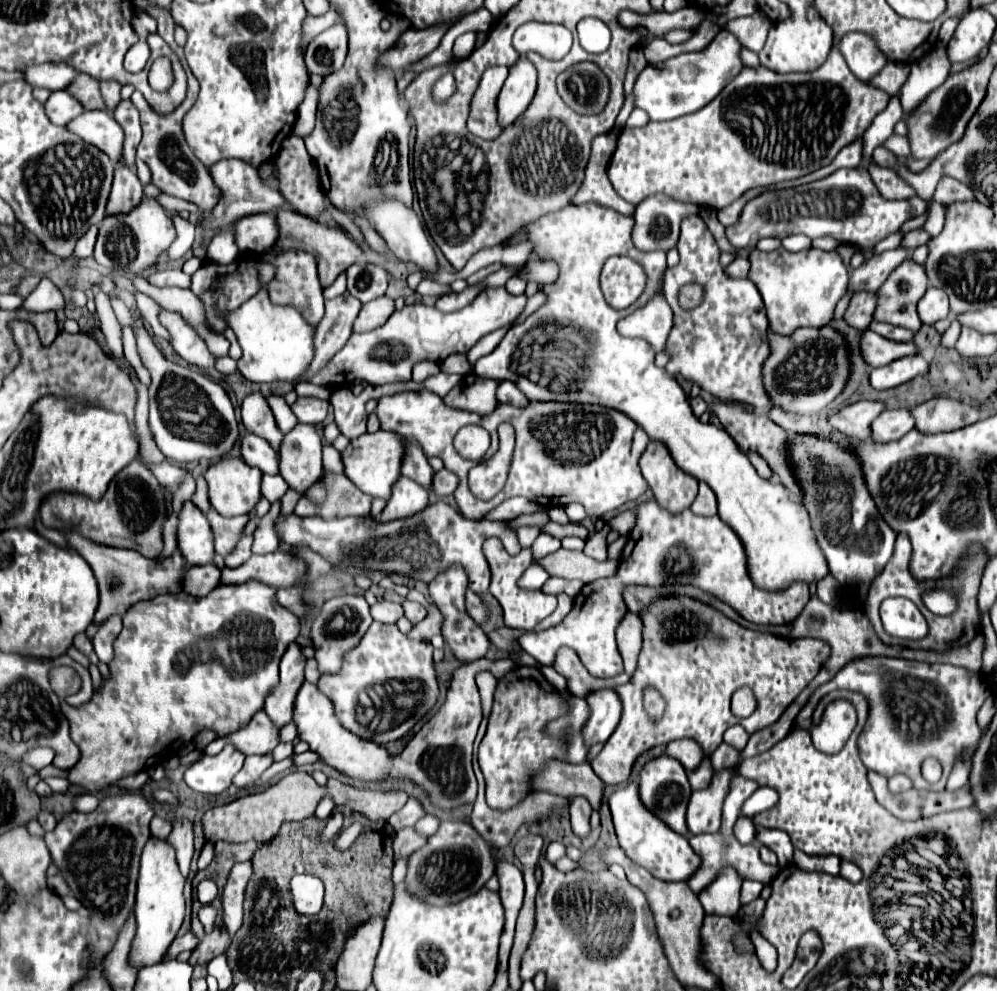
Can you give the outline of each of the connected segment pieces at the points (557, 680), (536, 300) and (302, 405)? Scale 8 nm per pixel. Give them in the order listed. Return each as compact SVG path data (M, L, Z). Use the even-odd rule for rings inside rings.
M541 666L540 670L545 678L552 683L552 685L558 690L565 690L567 688L567 679L563 678L557 673L554 668L549 666Z
M537 292L535 296L531 296L531 298L529 298L529 302L527 302L527 306L525 306L525 310L523 310L523 314L521 314L521 318L519 318L517 322L521 322L523 318L527 318L529 314L533 314L533 312L535 312L537 308L541 308L545 302L547 302L545 292Z
M297 398L297 402L291 406L299 422L303 424L319 424L325 420L329 402L319 398Z

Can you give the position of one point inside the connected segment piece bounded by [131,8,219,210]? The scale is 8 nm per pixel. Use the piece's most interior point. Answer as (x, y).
(176, 170)

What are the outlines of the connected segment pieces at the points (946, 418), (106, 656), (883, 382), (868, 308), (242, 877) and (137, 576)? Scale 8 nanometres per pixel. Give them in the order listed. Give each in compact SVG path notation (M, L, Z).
M931 398L911 410L917 420L917 430L923 432L951 432L981 420L979 408L957 398Z
M111 618L111 622L107 622L107 626L99 626L99 630L93 638L93 648L101 662L109 664L115 658L113 642L119 632L121 632L121 618Z
M921 354L911 356L911 358L901 358L887 366L873 368L871 370L871 386L875 390L889 390L889 388L905 384L925 372L927 372L927 362L921 358Z
M861 290L851 298L851 304L849 304L849 310L845 314L845 320L855 328L865 330L873 322L875 308L877 308L877 292Z
M249 862L235 864L223 890L223 922L231 934L235 934L243 922L243 892L249 876L251 876Z
M67 532L65 540L67 540L69 548L77 550L89 562L89 566L97 578L97 586L99 586L99 608L95 612L97 626L115 614L123 616L133 604L137 604L141 600L151 600L159 594L179 594L183 590L183 576L185 576L187 564L179 550L175 550L175 562L173 560L159 562L159 560L149 560L135 550L95 544L77 532Z

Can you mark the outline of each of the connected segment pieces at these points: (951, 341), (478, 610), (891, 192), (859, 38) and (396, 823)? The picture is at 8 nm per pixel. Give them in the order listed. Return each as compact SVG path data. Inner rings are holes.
M954 320L950 328L943 334L940 345L943 347L954 347L961 332L961 325L958 321Z
M467 590L467 594L465 594L465 606L467 606L469 616L471 616L477 624L481 624L481 622L485 622L485 620L489 618L487 606L485 606L483 600L481 600L475 592L471 592L471 590Z
M867 166L875 186L879 186L879 192L889 198L889 200L899 200L899 198L913 198L917 192L913 190L911 184L907 184L895 170L891 168L879 168L879 166Z
M867 32L845 34L839 48L851 72L863 82L871 82L871 78L875 78L889 64L889 58L879 50L877 42Z
M409 798L407 804L395 812L387 822L395 828L395 830L401 830L401 828L407 828L407 826L413 826L417 820L421 820L425 816L425 810L423 810L423 804L417 800L417 798Z

